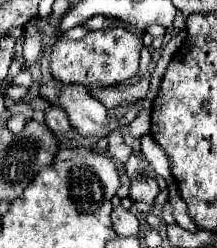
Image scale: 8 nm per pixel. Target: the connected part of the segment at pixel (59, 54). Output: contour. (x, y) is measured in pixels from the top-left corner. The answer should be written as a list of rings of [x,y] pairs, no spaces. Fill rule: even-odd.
[[[107,27],[99,31],[91,31],[85,39],[57,39],[51,47],[49,71],[61,83],[77,83],[77,85],[93,85],[93,87],[111,87],[125,83],[135,77],[139,67],[139,51],[143,47],[141,37],[123,27]]]

